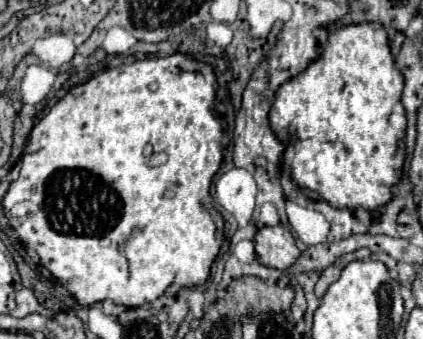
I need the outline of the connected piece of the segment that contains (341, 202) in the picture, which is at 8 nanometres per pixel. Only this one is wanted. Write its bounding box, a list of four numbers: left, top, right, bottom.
[270,22,406,212]

